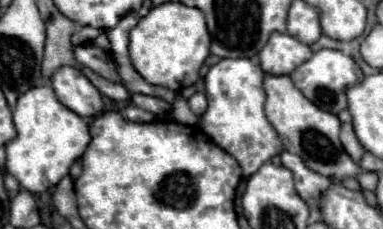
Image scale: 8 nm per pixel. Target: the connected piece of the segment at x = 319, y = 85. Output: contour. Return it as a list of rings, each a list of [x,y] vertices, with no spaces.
[[[320,49],[310,57],[310,61],[302,63],[294,73],[290,73],[290,79],[294,81],[296,89],[302,91],[302,95],[318,105],[322,111],[338,115],[342,109],[346,109],[346,89],[360,83],[364,79],[360,67],[354,63],[352,57],[344,55],[342,51],[334,49]]]

